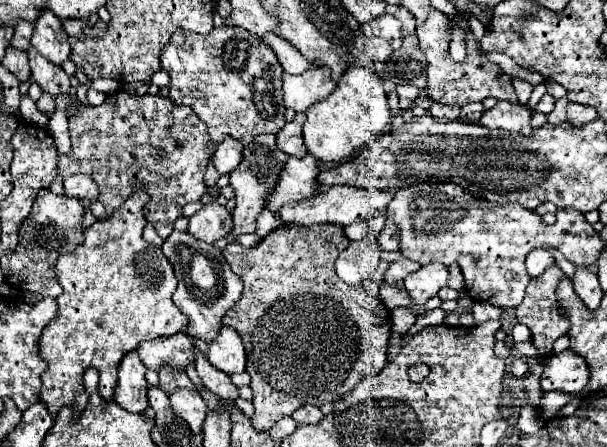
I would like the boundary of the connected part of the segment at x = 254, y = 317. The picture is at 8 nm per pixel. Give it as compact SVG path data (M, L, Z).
M285 224L267 234L253 248L229 244L223 250L231 270L243 280L243 294L241 300L225 312L221 326L231 326L243 338L255 406L255 416L251 420L257 430L269 430L281 416L293 414L305 404L323 406L339 400L361 380L379 374L387 364L387 340L391 334L387 318L390 313L379 294L371 296L371 288L379 288L379 285L371 279L349 285L335 274L335 260L349 244L343 226L337 224Z

